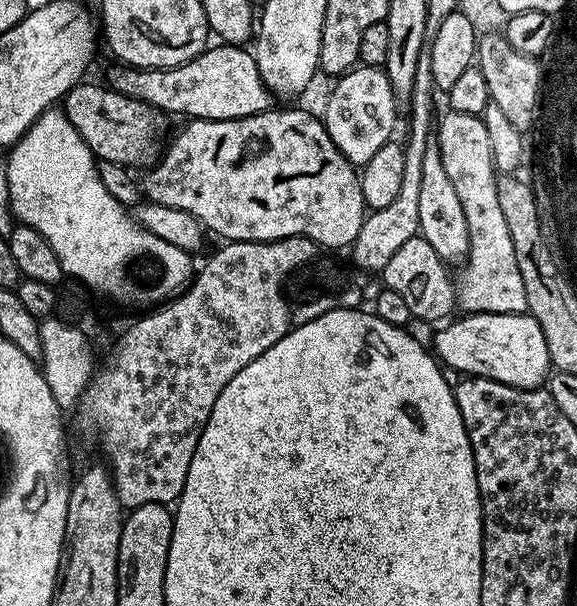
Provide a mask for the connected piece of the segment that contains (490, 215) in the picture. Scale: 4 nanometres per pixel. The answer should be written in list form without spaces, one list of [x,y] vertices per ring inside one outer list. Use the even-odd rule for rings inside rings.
[[[445,111],[445,116],[438,120],[434,132],[435,143],[440,146],[442,166],[446,166],[446,174],[450,182],[454,182],[454,190],[458,193],[458,202],[462,202],[462,210],[466,216],[468,227],[468,255],[460,277],[454,280],[456,303],[465,313],[474,312],[523,312],[527,313],[526,286],[522,286],[522,273],[518,270],[518,258],[514,258],[514,242],[510,238],[510,229],[506,227],[506,217],[502,215],[502,206],[498,206],[498,190],[496,181],[498,173],[492,166],[490,150],[490,134],[486,130],[480,116],[458,114]]]

